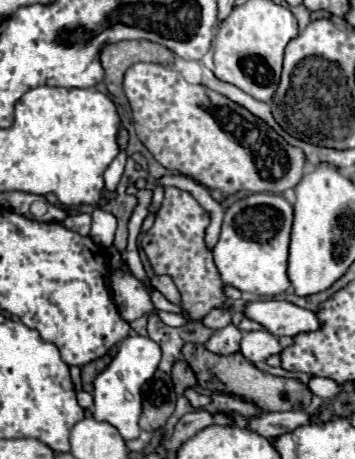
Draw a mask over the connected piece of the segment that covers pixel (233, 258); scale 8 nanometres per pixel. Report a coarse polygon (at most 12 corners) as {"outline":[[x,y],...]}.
{"outline":[[234,202],[214,246],[224,284],[280,296],[292,204]]}

